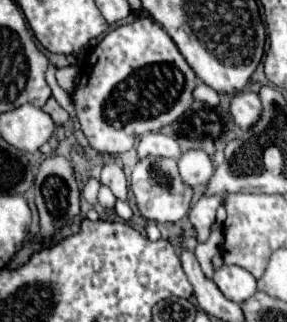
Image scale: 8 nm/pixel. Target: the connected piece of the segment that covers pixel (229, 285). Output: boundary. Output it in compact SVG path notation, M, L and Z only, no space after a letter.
M223 265L221 269L217 269L213 281L219 287L219 291L235 303L243 303L257 291L255 277L249 271L235 265Z

